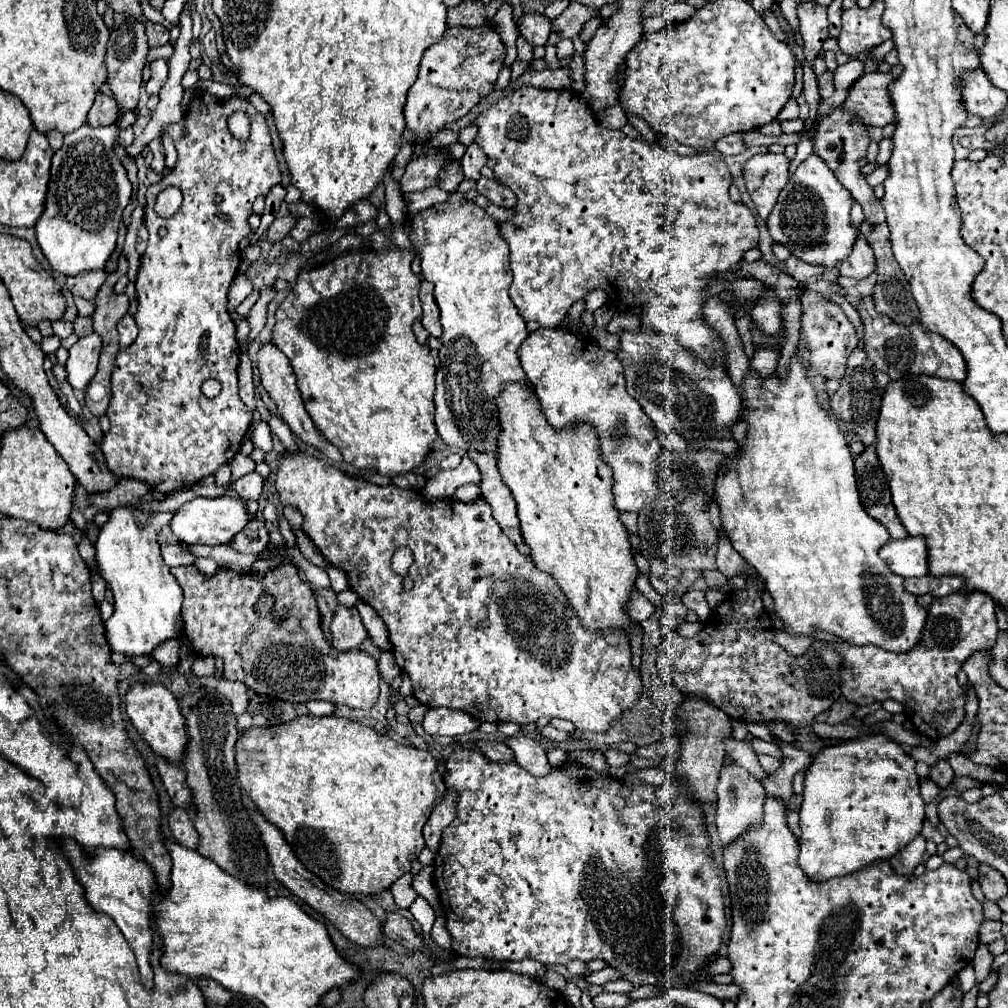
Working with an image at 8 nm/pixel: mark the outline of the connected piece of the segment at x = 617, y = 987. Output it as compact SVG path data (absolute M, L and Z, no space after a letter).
M614 980L614 982L608 982L602 986L606 992L620 992L620 994L628 994L632 992L632 984L630 982L624 982L624 980Z

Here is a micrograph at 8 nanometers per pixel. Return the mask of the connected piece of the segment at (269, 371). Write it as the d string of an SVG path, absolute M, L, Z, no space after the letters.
M264 344L260 350L258 350L258 372L260 372L260 378L262 378L262 386L268 390L270 398L276 402L284 422L290 426L290 430L296 434L298 440L302 440L304 444L310 444L314 448L318 448L324 456L328 456L330 460L342 460L342 454L336 446L332 446L330 442L322 440L314 428L314 422L310 420L310 416L306 414L304 410L304 402L300 398L300 392L298 392L298 386L296 386L296 374L292 372L292 366L290 366L290 360L272 344Z

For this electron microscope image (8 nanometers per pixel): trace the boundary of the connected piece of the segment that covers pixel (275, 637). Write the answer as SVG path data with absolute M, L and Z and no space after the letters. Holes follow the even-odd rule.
M280 564L276 568L270 568L262 578L258 578L256 574L240 574L230 568L218 568L214 576L202 574L196 566L176 566L170 572L184 590L184 634L192 642L198 656L222 656L228 680L244 682L248 690L252 690L254 694L272 696L292 704L324 700L362 710L368 710L376 704L380 694L378 664L372 656L368 656L362 650L338 652L334 646L326 642L320 630L320 612L312 588L308 582L300 578L298 568L294 564ZM262 594L270 594L274 598L274 608L266 618L260 618L256 614L256 604Z

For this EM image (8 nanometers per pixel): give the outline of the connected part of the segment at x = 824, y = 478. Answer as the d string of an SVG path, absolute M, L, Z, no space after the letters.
M792 356L784 378L778 372L758 376L750 368L742 378L742 406L738 416L746 422L742 456L718 472L714 500L732 546L764 578L786 632L812 636L822 630L858 646L874 644L896 654L912 650L920 640L928 612L918 606L914 594L904 590L904 580L878 558L878 550L890 540L890 534L860 504L852 452L838 420L820 406L802 356Z

